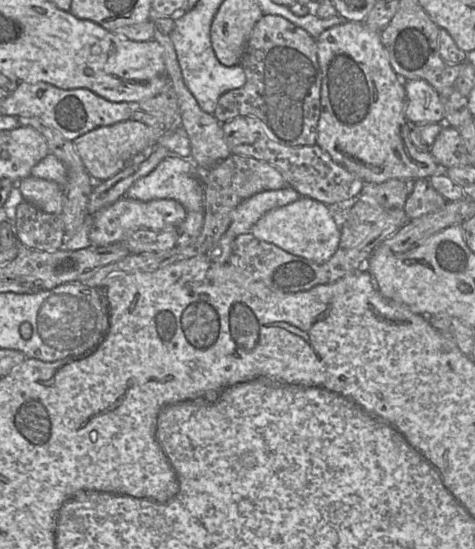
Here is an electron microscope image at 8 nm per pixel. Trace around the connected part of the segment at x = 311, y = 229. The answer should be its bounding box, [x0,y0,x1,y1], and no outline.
[250,197,341,263]

